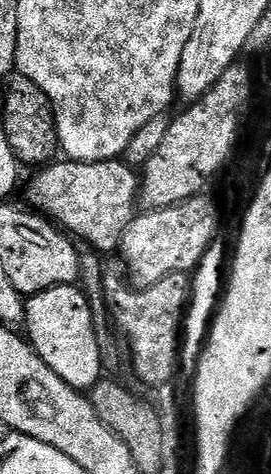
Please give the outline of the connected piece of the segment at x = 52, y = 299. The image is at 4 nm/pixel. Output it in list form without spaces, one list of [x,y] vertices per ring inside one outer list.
[[[64,284],[28,297],[23,328],[39,358],[72,388],[91,390],[103,379],[101,344],[97,341],[99,326],[93,320],[89,298],[80,287]]]

